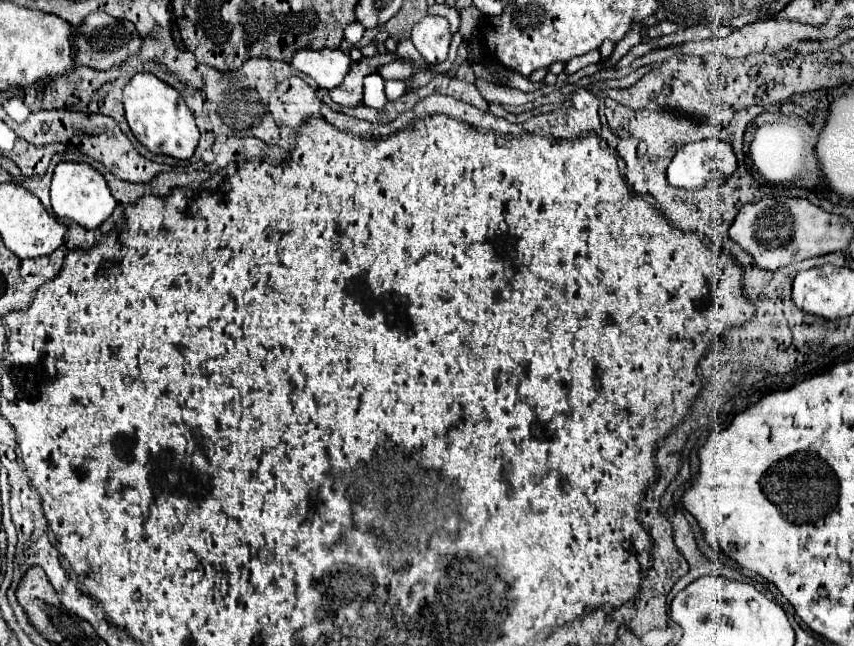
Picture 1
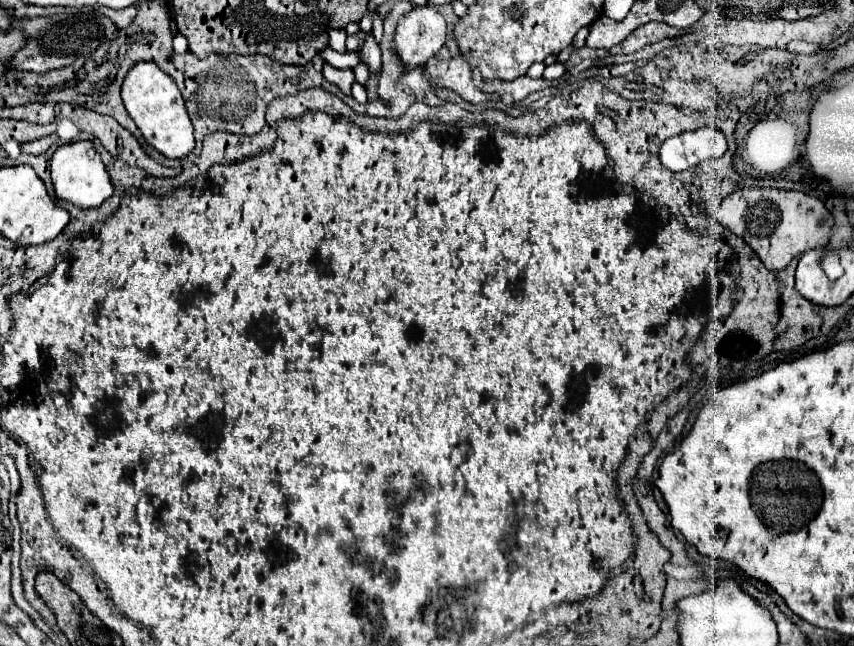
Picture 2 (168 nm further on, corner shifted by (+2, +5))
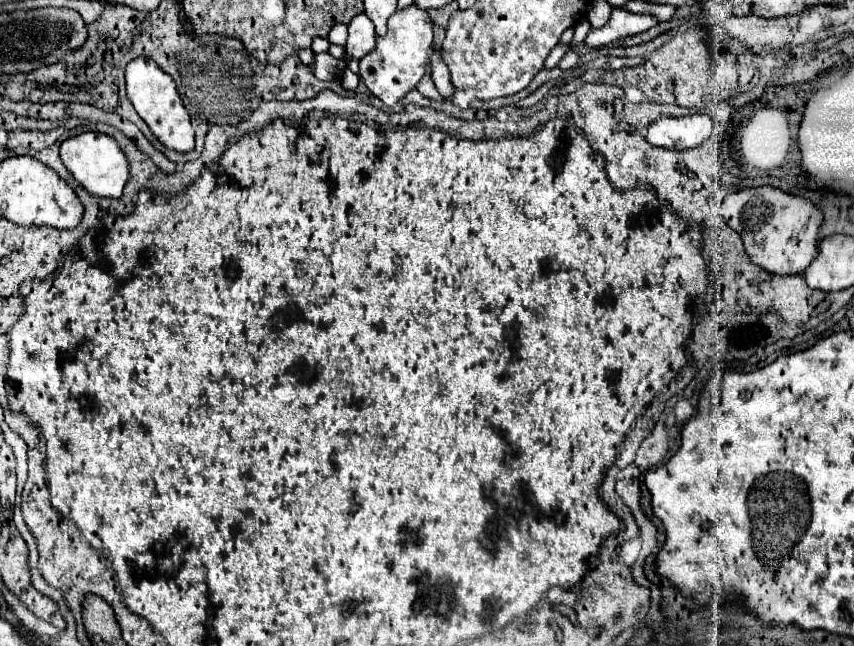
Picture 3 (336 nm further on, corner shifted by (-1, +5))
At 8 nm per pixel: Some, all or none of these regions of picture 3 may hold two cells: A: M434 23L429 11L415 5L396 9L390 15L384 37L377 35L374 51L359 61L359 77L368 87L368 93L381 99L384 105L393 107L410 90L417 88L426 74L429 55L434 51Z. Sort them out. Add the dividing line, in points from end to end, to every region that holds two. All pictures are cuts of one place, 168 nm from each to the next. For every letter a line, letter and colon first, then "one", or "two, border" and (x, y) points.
A: one

